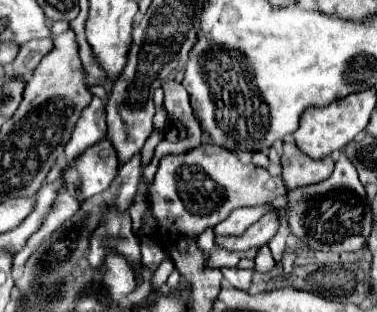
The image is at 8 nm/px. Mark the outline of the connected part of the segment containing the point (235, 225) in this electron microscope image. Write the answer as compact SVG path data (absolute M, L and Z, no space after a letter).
M264 205L264 207L242 207L232 211L232 215L228 219L224 219L224 223L218 223L214 227L214 235L216 237L234 237L241 236L246 231L246 223L256 223L266 211L270 211L272 205Z

